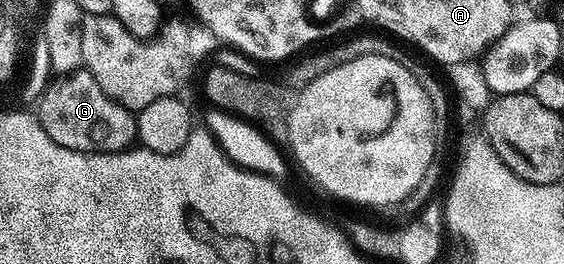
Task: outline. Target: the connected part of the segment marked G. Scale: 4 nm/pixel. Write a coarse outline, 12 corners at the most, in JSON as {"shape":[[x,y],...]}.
{"shape":[[87,70],[57,75],[34,115],[58,146],[122,152],[137,117]]}

